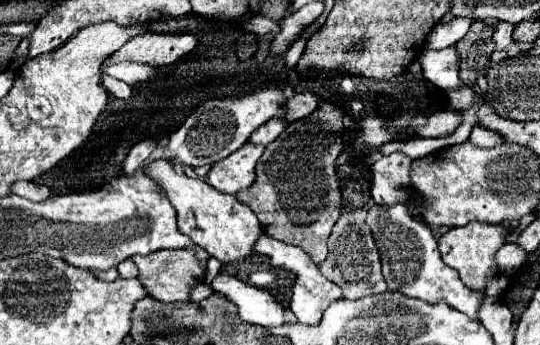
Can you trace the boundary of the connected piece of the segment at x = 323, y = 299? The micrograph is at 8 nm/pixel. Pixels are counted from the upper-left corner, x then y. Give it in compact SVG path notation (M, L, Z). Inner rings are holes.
M262 233L258 237L256 245L254 245L254 251L268 255L272 265L284 267L284 269L288 269L288 271L292 271L296 275L296 283L292 287L294 295L292 295L292 301L290 301L290 309L296 313L300 323L312 323L312 325L318 323L322 313L324 313L324 309L326 309L326 305L330 305L330 301L336 301L338 297L342 297L342 289L336 283L332 283L326 277L322 277L318 265L302 249L298 249L294 245L288 245L288 243L282 243L282 241L272 239L266 233Z

